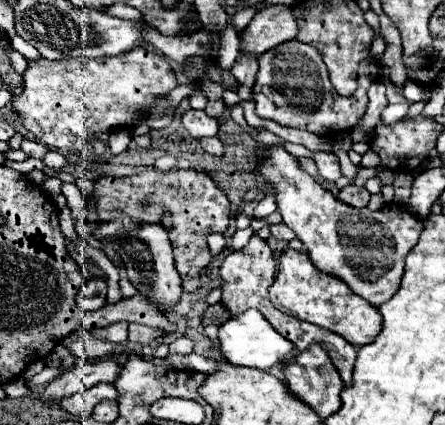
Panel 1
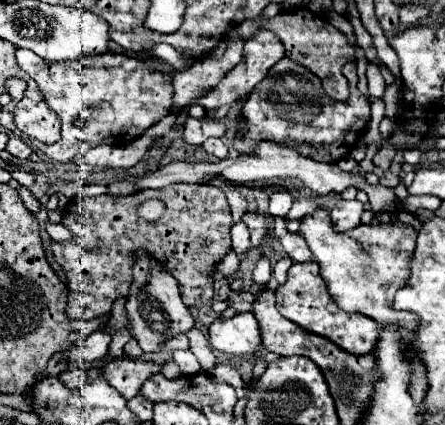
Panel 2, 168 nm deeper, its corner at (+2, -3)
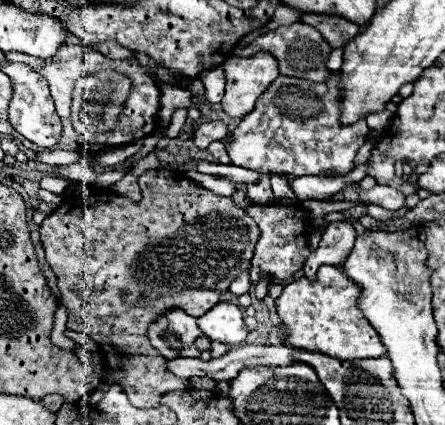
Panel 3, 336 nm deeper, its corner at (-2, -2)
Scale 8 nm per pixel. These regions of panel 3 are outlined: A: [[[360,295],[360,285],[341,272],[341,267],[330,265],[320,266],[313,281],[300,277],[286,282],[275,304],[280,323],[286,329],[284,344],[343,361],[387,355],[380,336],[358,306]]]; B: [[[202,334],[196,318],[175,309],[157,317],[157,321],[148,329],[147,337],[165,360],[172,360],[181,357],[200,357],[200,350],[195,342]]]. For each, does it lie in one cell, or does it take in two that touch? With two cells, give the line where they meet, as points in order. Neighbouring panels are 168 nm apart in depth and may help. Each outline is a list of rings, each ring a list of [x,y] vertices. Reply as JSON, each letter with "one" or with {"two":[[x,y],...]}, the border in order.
{"A":"one","B":"one"}

